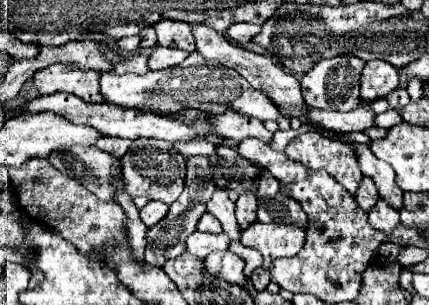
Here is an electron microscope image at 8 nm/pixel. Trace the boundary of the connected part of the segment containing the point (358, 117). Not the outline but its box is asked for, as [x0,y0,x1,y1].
[308,105,376,133]

